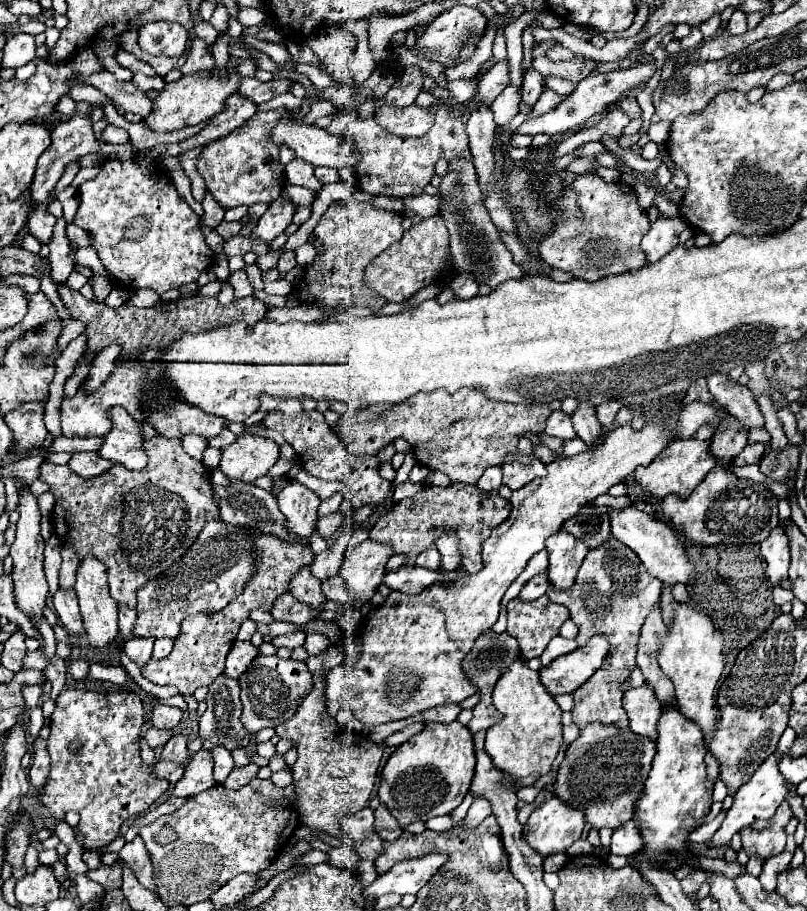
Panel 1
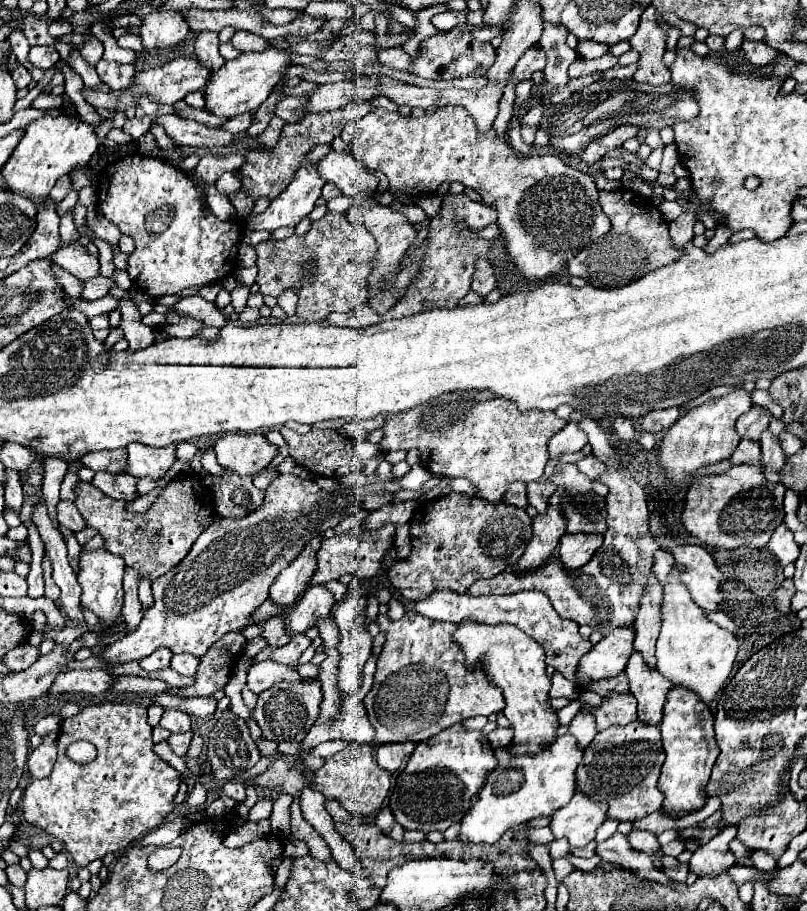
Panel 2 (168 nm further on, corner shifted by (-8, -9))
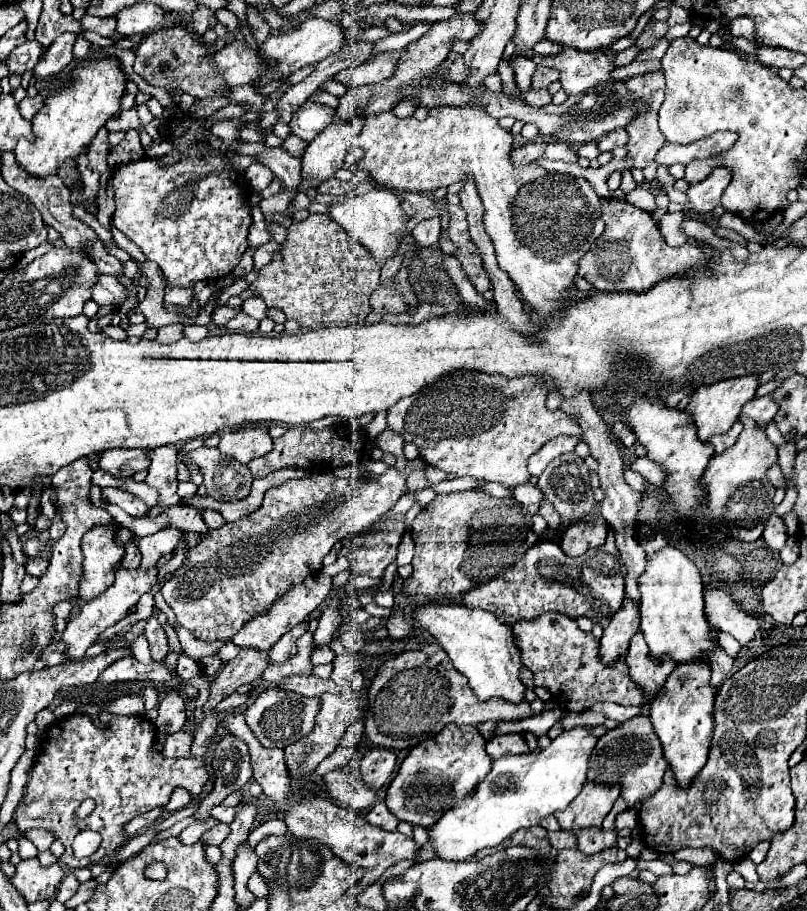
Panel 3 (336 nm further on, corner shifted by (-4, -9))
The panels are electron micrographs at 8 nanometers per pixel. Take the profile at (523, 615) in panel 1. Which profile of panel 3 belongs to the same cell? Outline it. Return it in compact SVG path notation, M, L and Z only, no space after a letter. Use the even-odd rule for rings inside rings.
M547 612L537 620L511 624L519 644L521 662L535 674L535 686L543 686L551 692L555 706L565 712L583 712L597 702L615 702L621 706L643 706L645 694L631 680L625 656L617 658L611 666L605 666L599 658L599 640L591 632L583 632L575 620Z

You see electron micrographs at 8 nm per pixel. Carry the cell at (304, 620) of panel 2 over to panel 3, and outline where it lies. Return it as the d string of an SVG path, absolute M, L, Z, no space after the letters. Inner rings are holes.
M301 622L297 624L291 632L287 632L269 652L269 664L283 664L287 662L291 656L297 654L297 646L295 646L295 640L307 632L307 622Z

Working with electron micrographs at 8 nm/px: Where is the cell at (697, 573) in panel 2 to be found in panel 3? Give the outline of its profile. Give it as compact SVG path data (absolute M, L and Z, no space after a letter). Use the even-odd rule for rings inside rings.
M711 584L705 586L705 614L711 626L737 638L743 648L755 640L755 634L761 628L761 622L755 616L743 612L729 594Z

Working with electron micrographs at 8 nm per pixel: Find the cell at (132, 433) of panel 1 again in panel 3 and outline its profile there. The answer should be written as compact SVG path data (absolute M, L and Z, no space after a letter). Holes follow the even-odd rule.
M161 446L149 452L151 466L147 484L155 486L163 504L177 504L177 448Z

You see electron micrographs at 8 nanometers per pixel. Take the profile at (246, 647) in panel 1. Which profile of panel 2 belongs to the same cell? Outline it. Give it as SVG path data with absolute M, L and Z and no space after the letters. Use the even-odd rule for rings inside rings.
M271 660L265 662L253 662L247 670L247 688L255 694L261 694L263 690L271 688L273 684L287 680L287 682L299 682L303 680L291 666L277 664Z

